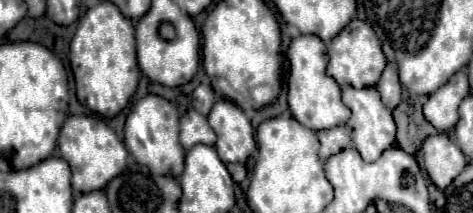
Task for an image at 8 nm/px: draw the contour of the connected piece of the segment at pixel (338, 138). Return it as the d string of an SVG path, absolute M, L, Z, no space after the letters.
M346 125L318 131L318 137L320 137L320 159L322 161L326 161L330 155L334 155L346 147L352 147L350 129Z

